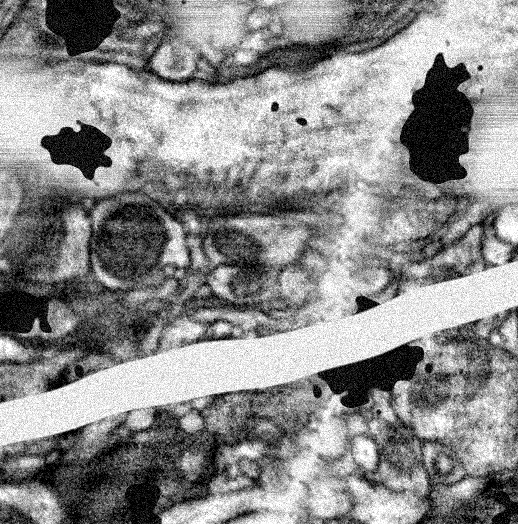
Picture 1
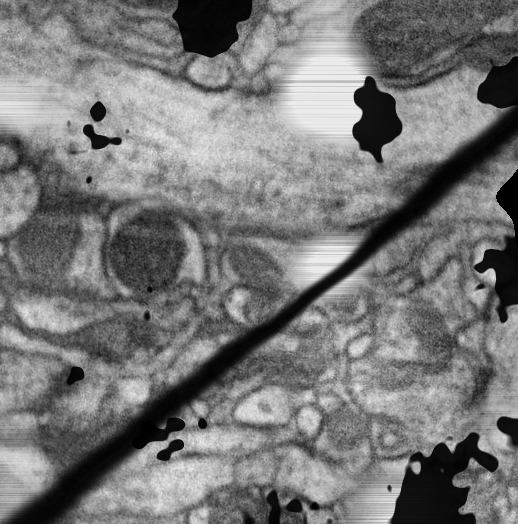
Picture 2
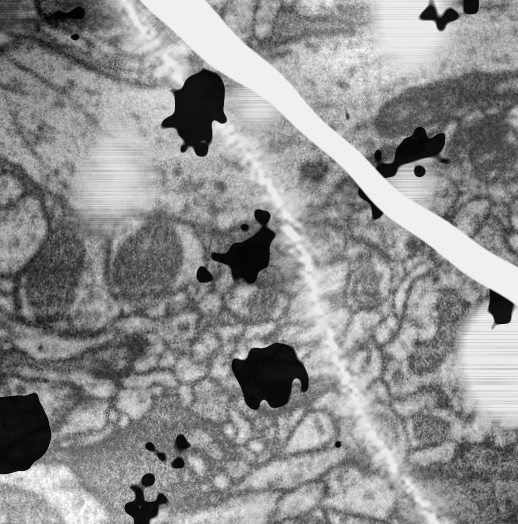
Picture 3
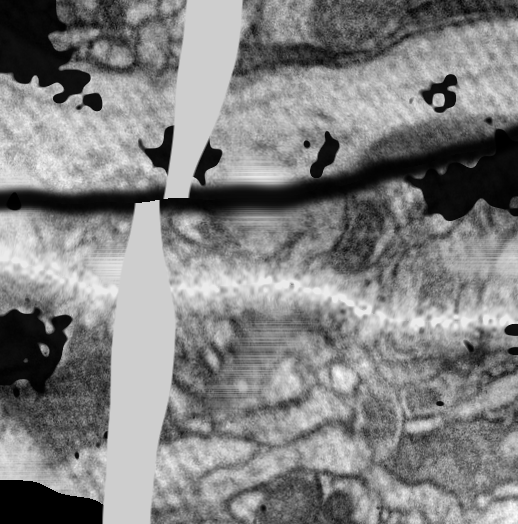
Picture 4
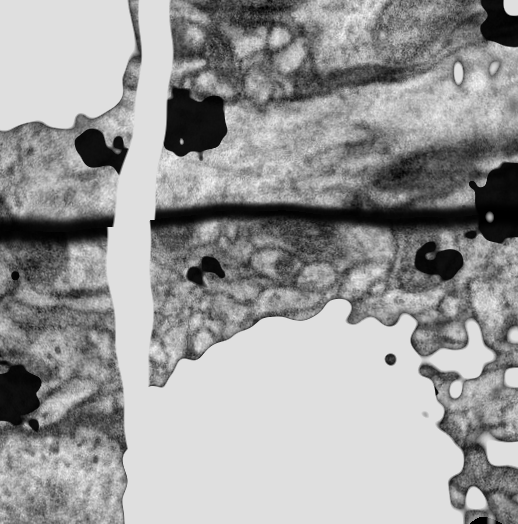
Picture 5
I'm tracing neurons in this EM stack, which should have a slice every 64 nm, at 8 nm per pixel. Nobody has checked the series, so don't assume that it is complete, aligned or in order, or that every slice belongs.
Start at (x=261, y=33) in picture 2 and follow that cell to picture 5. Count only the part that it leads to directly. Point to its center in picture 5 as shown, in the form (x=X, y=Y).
(x=258, y=86)

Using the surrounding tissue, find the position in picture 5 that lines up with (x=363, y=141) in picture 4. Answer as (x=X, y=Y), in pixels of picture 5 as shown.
(x=401, y=151)

